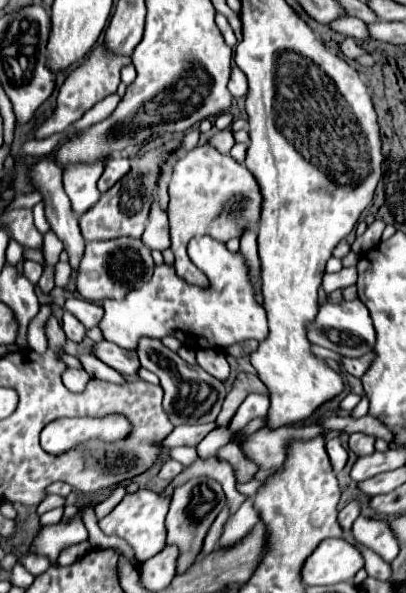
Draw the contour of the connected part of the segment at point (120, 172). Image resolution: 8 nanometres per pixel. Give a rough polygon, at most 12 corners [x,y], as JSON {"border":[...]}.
{"border":[[120,155],[106,163],[98,181],[100,193],[108,191],[130,171],[130,159]]}

